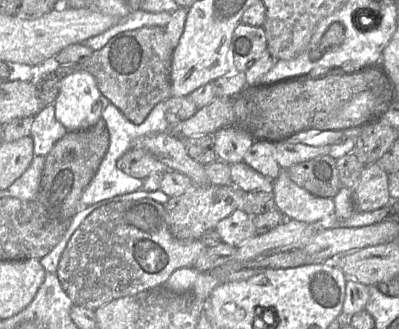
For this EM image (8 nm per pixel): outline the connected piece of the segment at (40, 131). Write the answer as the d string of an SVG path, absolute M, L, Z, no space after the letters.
M55 104L44 106L34 116L31 137L34 142L34 154L46 156L56 141L62 138L68 130L55 118Z

